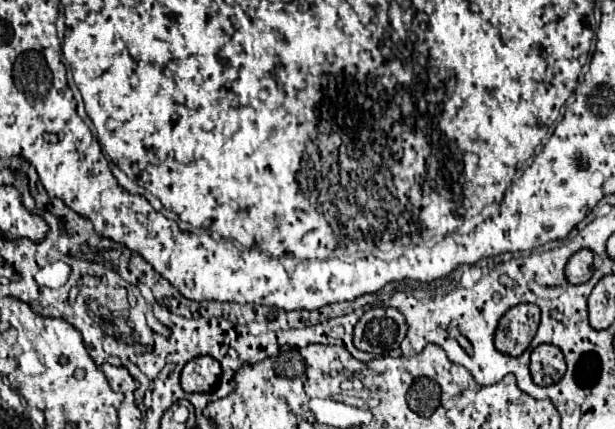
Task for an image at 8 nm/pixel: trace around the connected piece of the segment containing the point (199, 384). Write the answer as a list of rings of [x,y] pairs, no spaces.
[[[196,356],[182,370],[182,390],[184,392],[212,392],[220,382],[220,364],[212,356]]]

